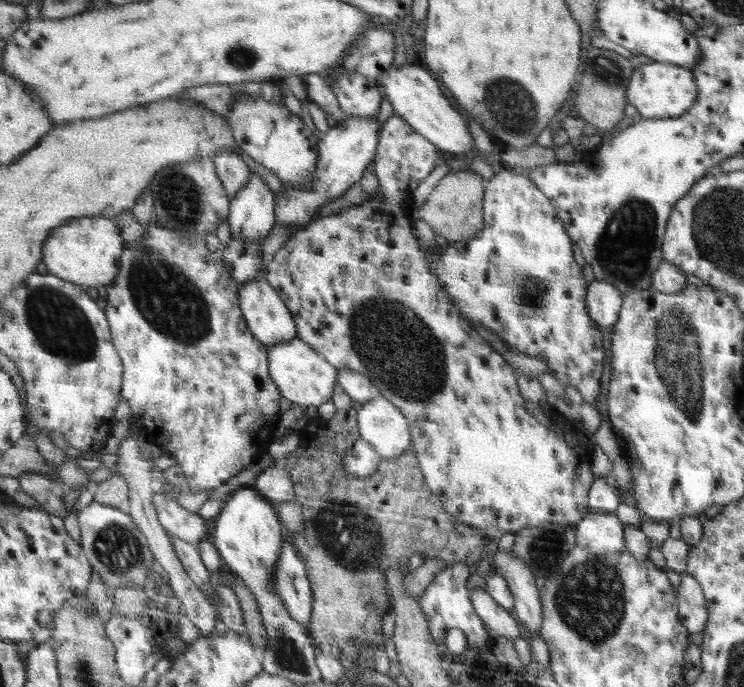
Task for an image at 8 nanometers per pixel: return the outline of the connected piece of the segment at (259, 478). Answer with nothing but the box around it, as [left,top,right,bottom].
[254,464,295,504]

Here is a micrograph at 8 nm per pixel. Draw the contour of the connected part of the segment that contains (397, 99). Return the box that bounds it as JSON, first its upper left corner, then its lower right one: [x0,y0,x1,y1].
[377,65,475,152]

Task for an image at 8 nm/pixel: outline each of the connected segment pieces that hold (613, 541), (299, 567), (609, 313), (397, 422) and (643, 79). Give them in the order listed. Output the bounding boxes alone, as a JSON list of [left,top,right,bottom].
[[574,512,626,554],[273,542,313,623],[587,279,623,332],[357,396,411,458],[626,61,698,119]]

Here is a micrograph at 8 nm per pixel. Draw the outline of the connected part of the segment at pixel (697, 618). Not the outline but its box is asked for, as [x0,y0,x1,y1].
[677,572,708,632]

